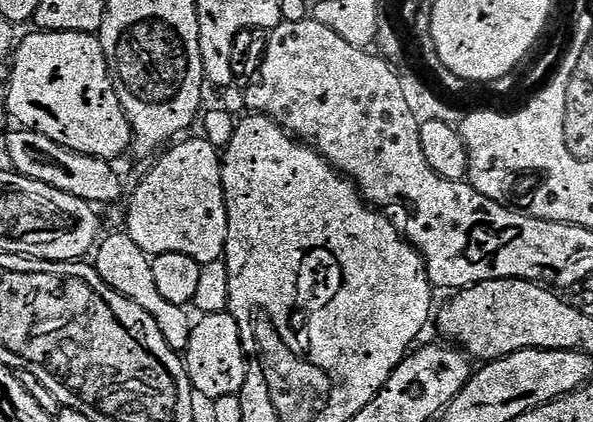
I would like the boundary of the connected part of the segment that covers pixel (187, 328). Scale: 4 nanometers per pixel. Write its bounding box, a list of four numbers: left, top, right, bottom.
[95,233,194,353]

